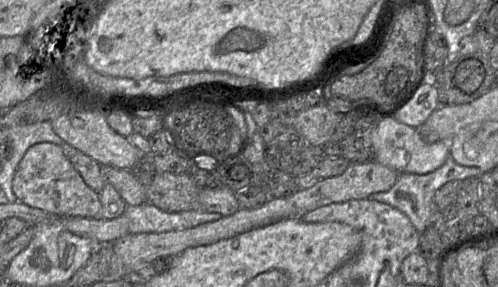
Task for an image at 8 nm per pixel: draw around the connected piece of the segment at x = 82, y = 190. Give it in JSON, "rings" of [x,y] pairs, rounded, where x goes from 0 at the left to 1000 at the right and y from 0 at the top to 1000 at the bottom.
{"rings":[[[100,495],[68,502],[52,526],[28,606],[24,655],[36,704],[124,756],[221,767],[245,753],[255,721],[221,638],[211,634],[201,672],[175,645],[122,509]]]}

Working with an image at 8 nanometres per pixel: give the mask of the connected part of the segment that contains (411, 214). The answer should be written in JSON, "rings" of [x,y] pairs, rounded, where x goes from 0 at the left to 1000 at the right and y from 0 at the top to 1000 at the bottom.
{"rings":[[[904,544],[894,568],[859,606],[801,603],[791,648],[773,669],[751,672],[737,693],[761,700],[797,725],[819,753],[841,812],[853,805],[863,784],[886,767],[886,735],[871,704],[873,672],[904,631],[930,631],[940,620],[964,620],[968,599],[958,582],[930,578],[914,564]]]}

